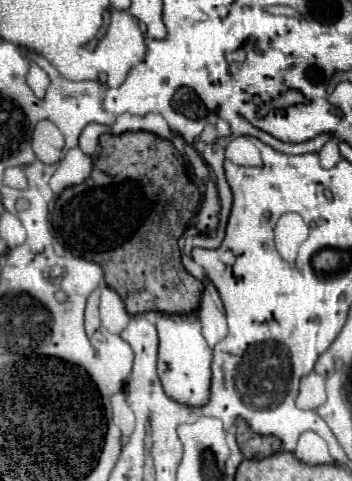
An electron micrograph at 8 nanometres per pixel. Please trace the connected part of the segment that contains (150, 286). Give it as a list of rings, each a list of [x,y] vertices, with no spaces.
[[[124,132],[120,136],[114,136],[114,134],[102,134],[100,136],[100,154],[96,156],[94,160],[94,168],[92,168],[92,174],[82,182],[82,184],[76,184],[76,186],[70,186],[66,188],[58,200],[56,200],[56,214],[58,216],[52,216],[52,222],[54,222],[54,232],[56,232],[56,238],[58,242],[62,240],[64,248],[68,252],[72,252],[74,256],[78,258],[86,258],[86,260],[92,260],[96,264],[102,266],[104,274],[106,274],[106,284],[110,288],[114,288],[120,298],[126,302],[126,310],[128,314],[144,314],[144,312],[152,312],[152,310],[158,310],[158,312],[166,312],[166,314],[190,314],[198,308],[200,304],[200,292],[204,290],[202,282],[196,280],[194,276],[190,276],[182,262],[180,262],[180,248],[178,248],[178,240],[180,236],[184,234],[184,228],[186,224],[194,218],[196,210],[198,210],[198,204],[200,204],[200,192],[198,188],[192,184],[192,180],[188,178],[188,172],[186,172],[186,166],[184,166],[184,160],[182,160],[182,154],[172,146],[170,140],[162,140],[158,138],[156,134],[152,132]]]

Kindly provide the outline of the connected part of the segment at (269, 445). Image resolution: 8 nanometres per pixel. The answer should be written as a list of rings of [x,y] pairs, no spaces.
[[[238,420],[238,444],[246,458],[264,458],[268,454],[274,454],[280,448],[274,436],[254,434],[244,420]]]

